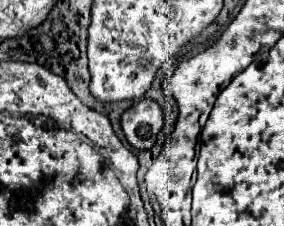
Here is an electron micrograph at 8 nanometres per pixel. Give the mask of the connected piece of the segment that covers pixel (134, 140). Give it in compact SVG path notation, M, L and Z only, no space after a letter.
M138 100L122 116L126 140L136 150L150 150L162 130L162 108L152 100Z

